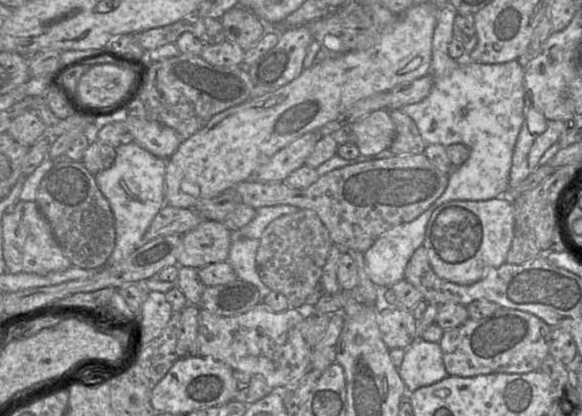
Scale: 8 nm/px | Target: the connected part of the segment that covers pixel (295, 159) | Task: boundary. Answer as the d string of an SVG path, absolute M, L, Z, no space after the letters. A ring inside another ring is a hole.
M318 130L308 132L276 152L265 164L257 169L254 177L262 182L283 182L305 161L322 135Z

